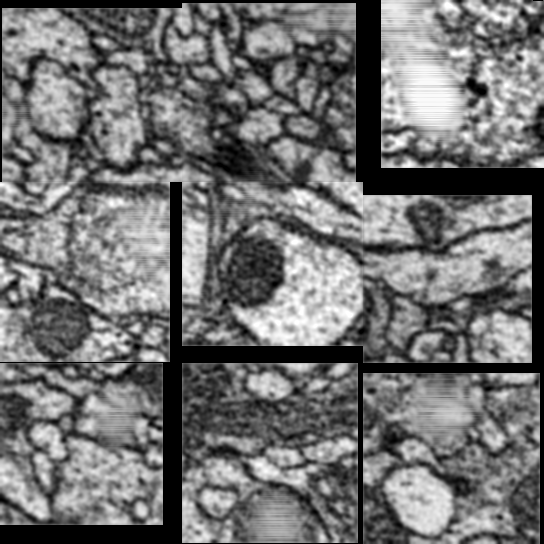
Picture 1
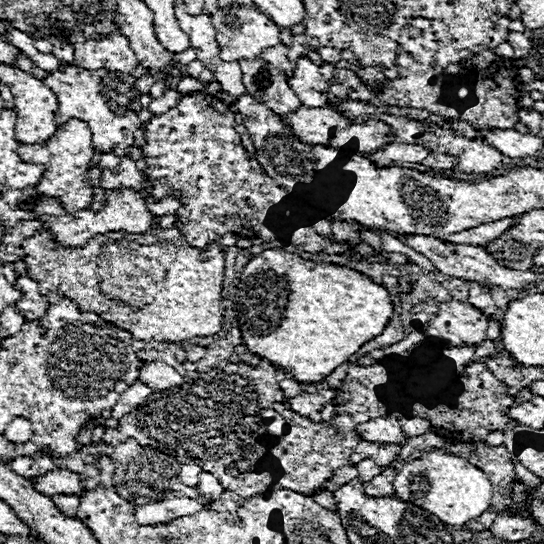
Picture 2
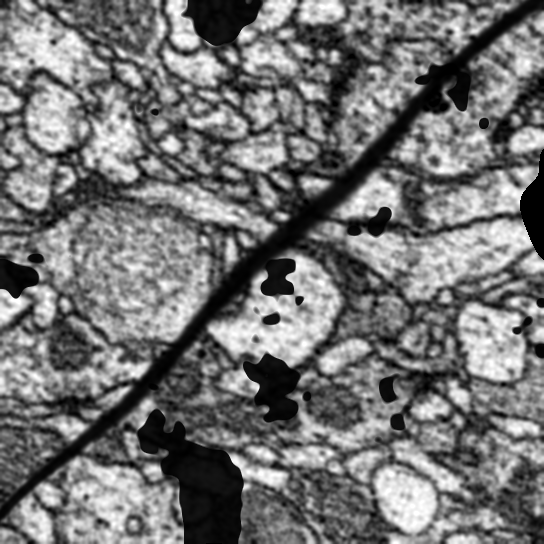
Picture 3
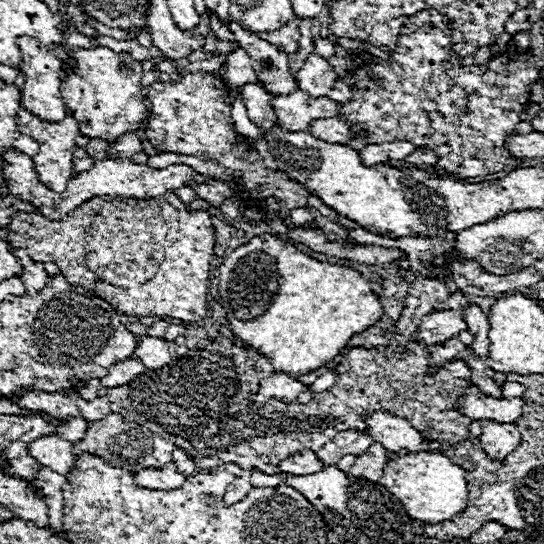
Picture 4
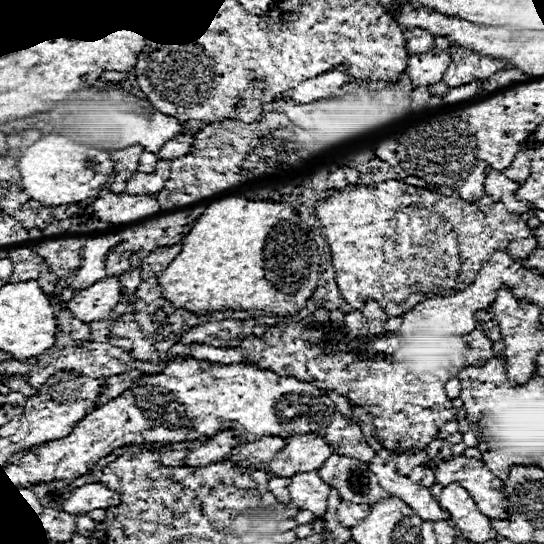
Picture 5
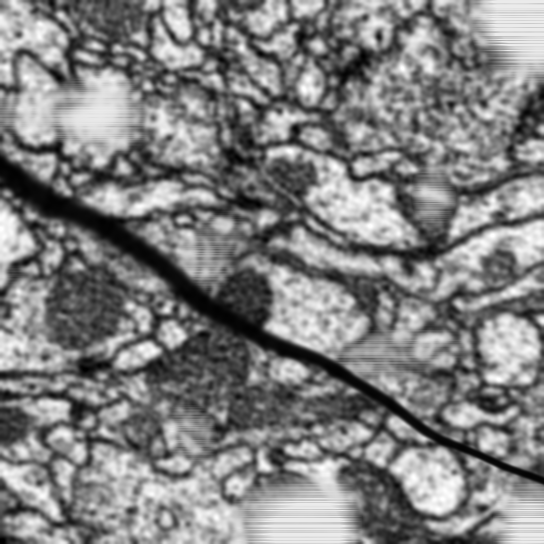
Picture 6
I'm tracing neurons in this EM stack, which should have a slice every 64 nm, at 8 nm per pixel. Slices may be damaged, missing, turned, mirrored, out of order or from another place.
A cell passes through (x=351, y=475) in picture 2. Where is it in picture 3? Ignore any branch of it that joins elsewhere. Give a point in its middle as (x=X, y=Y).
(x=268, y=457)

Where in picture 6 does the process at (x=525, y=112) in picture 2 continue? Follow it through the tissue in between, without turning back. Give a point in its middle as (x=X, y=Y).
(x=543, y=127)

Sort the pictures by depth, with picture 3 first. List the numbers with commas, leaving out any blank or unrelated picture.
3, 1, 6, 4, 5, 2

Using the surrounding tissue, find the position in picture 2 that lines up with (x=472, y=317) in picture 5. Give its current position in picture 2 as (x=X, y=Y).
(x=103, y=202)

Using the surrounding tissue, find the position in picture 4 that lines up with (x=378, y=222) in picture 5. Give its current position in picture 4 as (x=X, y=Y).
(x=155, y=280)

